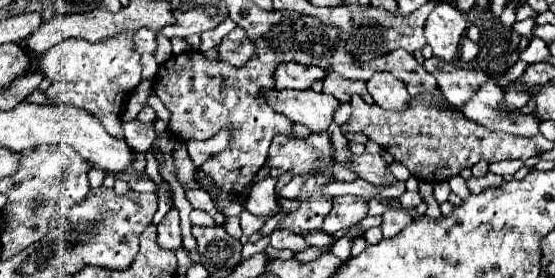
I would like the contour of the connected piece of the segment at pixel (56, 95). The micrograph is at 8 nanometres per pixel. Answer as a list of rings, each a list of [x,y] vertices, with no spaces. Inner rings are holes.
[[[118,33],[106,37],[100,43],[90,43],[82,39],[66,39],[42,55],[40,69],[52,81],[46,95],[52,103],[66,103],[94,113],[106,131],[114,137],[124,137],[120,111],[126,97],[142,79],[140,55],[134,53],[134,33]]]

